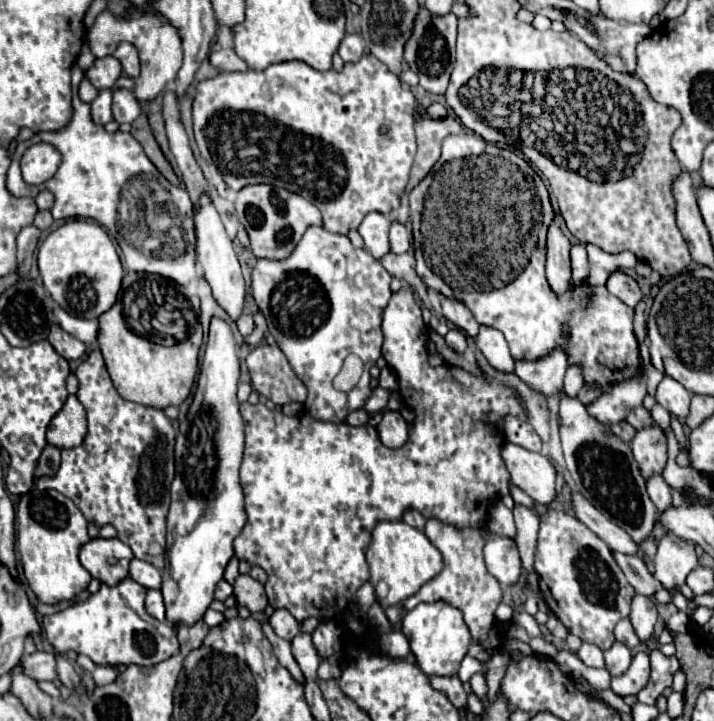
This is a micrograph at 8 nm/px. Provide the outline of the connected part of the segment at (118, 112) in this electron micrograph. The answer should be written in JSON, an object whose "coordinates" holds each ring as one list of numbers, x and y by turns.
{"coordinates":[[128,89,114,91,112,115,114,115,116,123,132,123,140,115,140,105,132,91,128,91]]}

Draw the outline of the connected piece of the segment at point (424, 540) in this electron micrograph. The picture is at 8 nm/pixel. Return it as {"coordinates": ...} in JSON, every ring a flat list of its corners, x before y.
{"coordinates":[[382,521,376,525,372,533,372,543,366,551,366,559,370,563,370,583,376,585,378,581,388,583,388,595,384,599,384,607,396,605,408,597,412,597,424,583,436,577,444,563,440,551,428,541,428,537,406,525,404,521]]}

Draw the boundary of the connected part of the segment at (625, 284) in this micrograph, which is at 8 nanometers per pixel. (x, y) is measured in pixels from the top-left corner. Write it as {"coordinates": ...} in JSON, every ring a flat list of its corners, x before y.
{"coordinates":[[614,271,606,281,606,289,628,307,636,307,638,301,642,299,642,291,638,283,624,271]]}

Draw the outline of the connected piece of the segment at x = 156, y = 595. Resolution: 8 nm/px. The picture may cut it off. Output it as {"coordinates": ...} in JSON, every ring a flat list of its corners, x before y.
{"coordinates":[[148,591,146,593,146,611,156,617,158,621,164,621,164,601,160,591]]}

